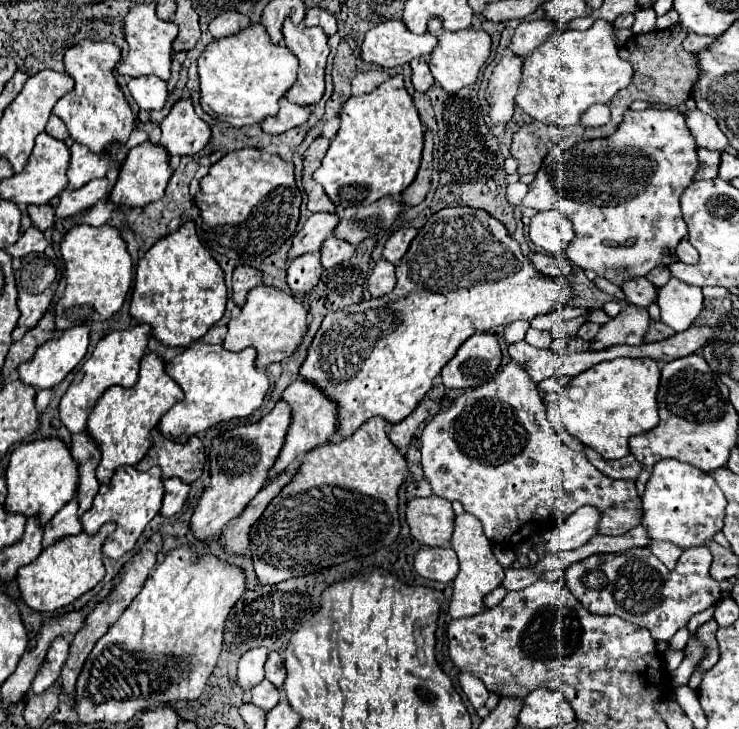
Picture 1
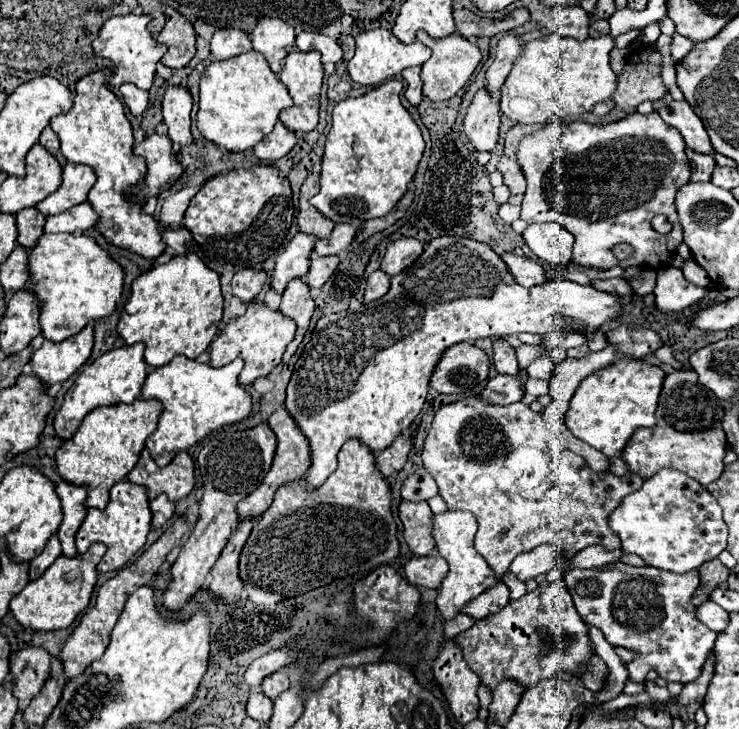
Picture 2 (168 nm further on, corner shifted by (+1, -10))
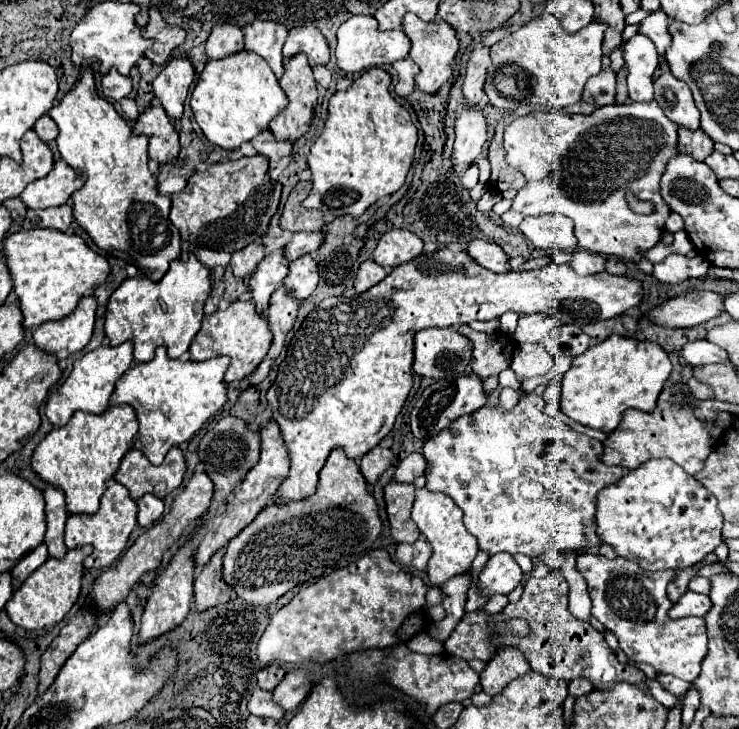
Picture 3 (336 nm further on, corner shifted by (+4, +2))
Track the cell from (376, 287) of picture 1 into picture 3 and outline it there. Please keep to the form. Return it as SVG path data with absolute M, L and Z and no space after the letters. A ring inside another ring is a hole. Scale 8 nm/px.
M366 260L358 268L358 274L354 278L354 288L356 288L356 292L366 292L368 288L372 288L374 284L378 284L384 278L386 278L386 270L380 264L376 264L374 260Z

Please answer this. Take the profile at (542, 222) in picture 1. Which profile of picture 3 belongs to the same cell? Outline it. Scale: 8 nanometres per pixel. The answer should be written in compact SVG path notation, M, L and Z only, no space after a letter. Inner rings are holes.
M560 214L528 216L522 220L520 230L536 248L556 250L556 252L576 250L574 224L566 216L560 216Z

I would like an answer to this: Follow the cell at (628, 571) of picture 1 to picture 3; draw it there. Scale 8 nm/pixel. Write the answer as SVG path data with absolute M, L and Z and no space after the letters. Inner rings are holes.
M578 554L576 556L576 568L582 574L582 578L588 582L588 594L592 598L592 616L600 620L606 630L610 630L618 642L624 654L634 660L634 662L646 662L650 664L656 672L662 674L672 674L676 678L682 678L686 682L694 682L696 676L700 674L702 660L708 652L708 634L706 634L706 622L704 618L678 618L672 620L668 616L670 608L674 606L666 594L668 584L676 576L676 570L664 570L664 572L648 572L636 564L636 560L628 558L614 558L608 560L602 554Z

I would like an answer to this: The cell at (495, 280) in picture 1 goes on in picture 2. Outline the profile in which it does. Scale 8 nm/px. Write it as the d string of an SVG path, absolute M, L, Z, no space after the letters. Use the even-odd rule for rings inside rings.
M439 236L431 240L413 266L391 278L391 288L383 298L365 304L357 312L339 312L319 318L309 344L305 344L303 354L295 362L287 386L285 408L309 440L311 466L305 474L305 488L315 490L327 480L337 466L337 452L349 438L357 438L369 450L379 452L407 430L425 404L431 372L445 348L479 338L499 338L519 332L549 334L561 328L593 334L619 314L619 296L599 292L593 286L581 286L569 280L547 280L529 290L519 286L507 272L499 254L487 244L455 236Z

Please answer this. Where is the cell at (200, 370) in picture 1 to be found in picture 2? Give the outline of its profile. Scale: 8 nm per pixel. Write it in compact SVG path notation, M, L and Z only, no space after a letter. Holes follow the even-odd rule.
M175 356L169 364L159 366L147 374L139 398L157 398L163 404L157 430L147 438L147 450L157 466L167 466L175 458L175 454L191 448L209 432L225 424L241 422L251 414L251 396L237 382L241 368L243 360L239 358L227 366L213 368L185 356Z

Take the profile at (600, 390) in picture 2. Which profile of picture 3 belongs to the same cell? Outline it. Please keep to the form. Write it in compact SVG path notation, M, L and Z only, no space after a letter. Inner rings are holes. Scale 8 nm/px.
M610 336L574 358L572 368L562 378L562 410L582 426L612 434L622 420L622 412L628 408L650 412L656 408L656 398L670 370L672 364L660 344L640 338Z

